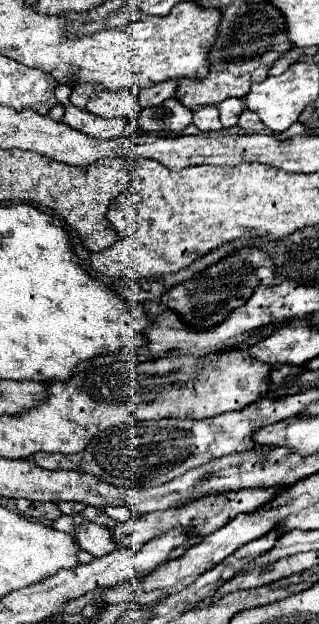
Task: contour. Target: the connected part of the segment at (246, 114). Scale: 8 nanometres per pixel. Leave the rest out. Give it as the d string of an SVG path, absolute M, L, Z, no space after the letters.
M244 110L240 120L238 120L238 128L246 130L248 134L260 134L264 130L264 124L262 120L256 116L256 112L250 112L250 110Z

